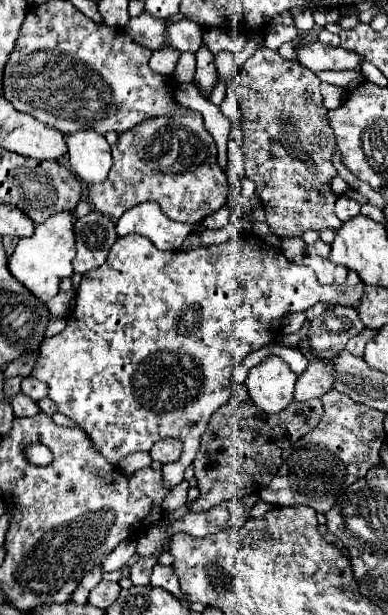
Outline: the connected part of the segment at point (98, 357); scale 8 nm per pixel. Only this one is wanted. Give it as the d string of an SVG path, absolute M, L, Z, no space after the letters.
M131 233L127 237L119 237L115 241L115 245L111 247L111 253L107 255L107 261L99 267L93 269L91 273L85 273L81 277L81 285L77 289L77 297L75 297L75 309L71 311L71 315L67 317L67 327L51 337L45 339L41 343L41 351L37 357L37 363L31 371L31 375L35 375L39 381L49 385L49 397L55 401L57 411L67 415L73 423L77 423L89 437L91 441L97 445L97 449L113 463L117 465L125 455L135 453L135 451L151 451L151 447L165 439L165 437L177 437L183 441L183 455L179 461L175 463L167 463L162 466L165 473L165 485L167 487L175 487L177 483L183 481L183 471L187 465L193 463L197 451L199 451L199 439L207 427L209 417L231 397L233 391L233 383L231 383L231 369L237 367L251 351L257 351L269 343L273 343L279 335L279 327L281 327L281 319L287 313L293 311L307 311L311 309L315 303L329 303L329 305L345 305L345 307L355 307L359 305L359 297L363 297L363 289L365 285L359 283L355 287L345 287L345 285L321 285L315 277L313 269L307 269L303 265L295 265L291 261L287 261L283 257L283 253L279 249L269 247L263 239L259 239L253 233L241 233L235 239L229 239L221 245L209 245L209 247L197 247L191 251L159 251L155 249L155 245L151 245L151 241L147 241L147 237Z

